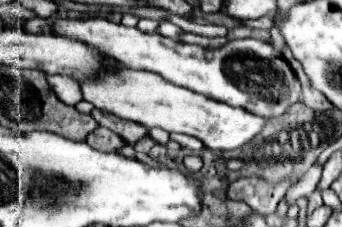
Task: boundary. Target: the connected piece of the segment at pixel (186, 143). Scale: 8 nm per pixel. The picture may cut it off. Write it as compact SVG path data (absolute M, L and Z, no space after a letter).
M170 134L170 138L174 142L178 142L182 148L190 148L190 150L202 150L204 148L204 144L198 138L192 138L192 136L186 136L186 134Z

